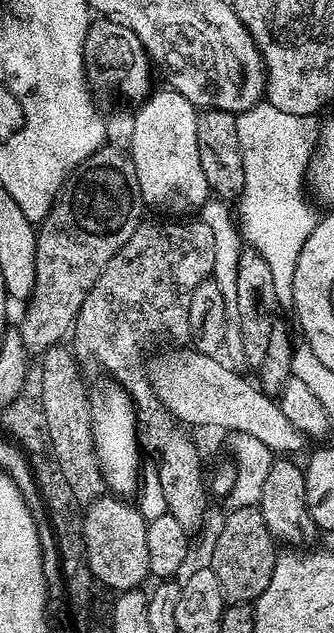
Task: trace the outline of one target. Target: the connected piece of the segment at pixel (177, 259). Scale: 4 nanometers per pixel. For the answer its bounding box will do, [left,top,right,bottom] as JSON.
[70,219,214,535]

